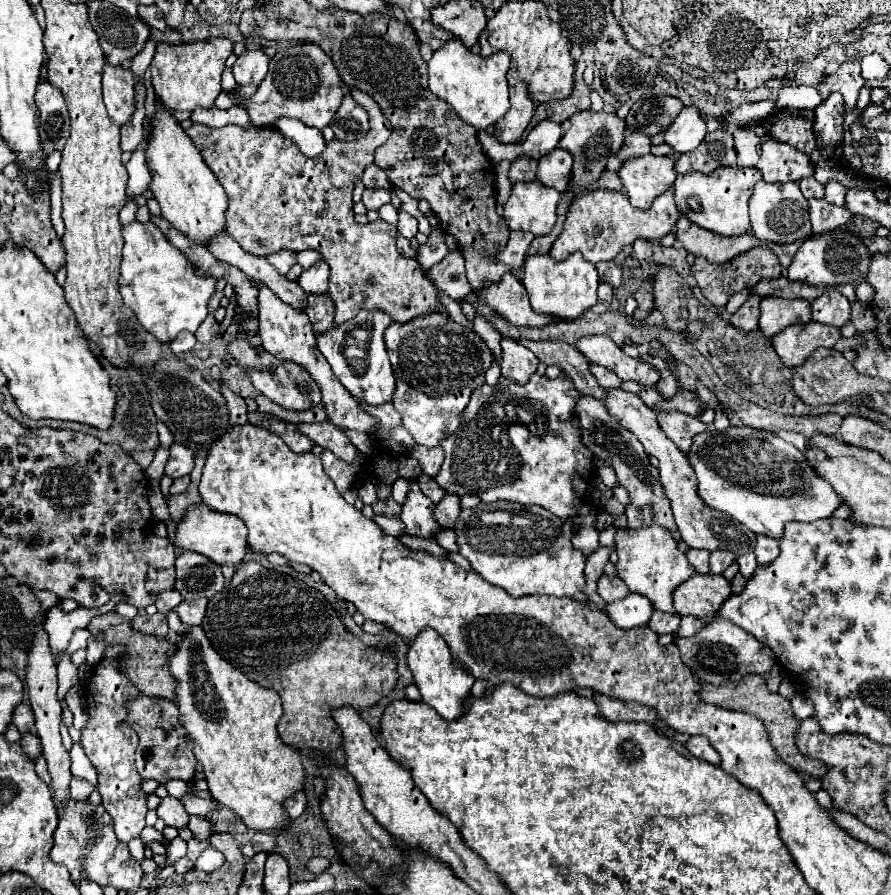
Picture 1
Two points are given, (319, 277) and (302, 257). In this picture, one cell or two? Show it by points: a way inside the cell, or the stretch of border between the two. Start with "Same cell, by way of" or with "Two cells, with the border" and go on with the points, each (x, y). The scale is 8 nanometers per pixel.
Two cells, with the border (303, 270), (310, 268), (313, 264), (315, 264), (315, 262), (318, 262), (321, 259)

